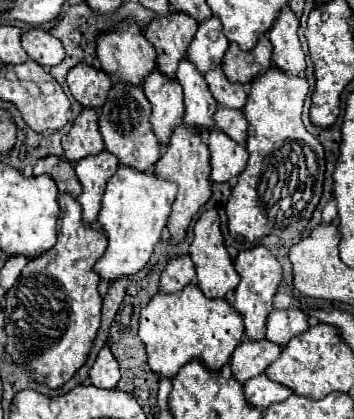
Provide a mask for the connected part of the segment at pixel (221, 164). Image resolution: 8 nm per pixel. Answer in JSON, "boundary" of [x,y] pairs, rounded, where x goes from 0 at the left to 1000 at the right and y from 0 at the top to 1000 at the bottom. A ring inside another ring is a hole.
{"boundary":[[[602,305],[585,334],[596,363],[596,430],[647,434],[692,406],[698,358],[686,344],[647,329],[630,310]]]}

